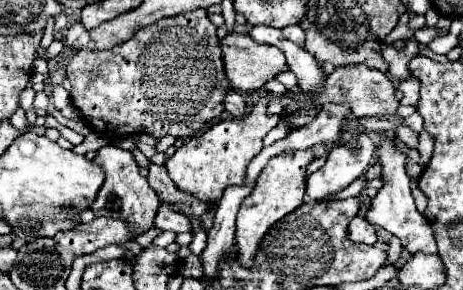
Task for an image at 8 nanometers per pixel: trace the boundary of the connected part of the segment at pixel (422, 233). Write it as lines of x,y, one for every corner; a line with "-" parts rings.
385,137
379,145
379,161
383,165
383,189
377,193
377,197
373,199
373,205
367,213
369,223
373,225
381,225
383,229
387,229
391,235
399,237
403,247
415,255
415,253
437,253
437,245
435,245
435,237
433,237
433,229
429,225
429,221
417,211
413,195
411,195
411,187
409,187
409,175
405,171
405,161
407,155
401,153
395,147
395,139

